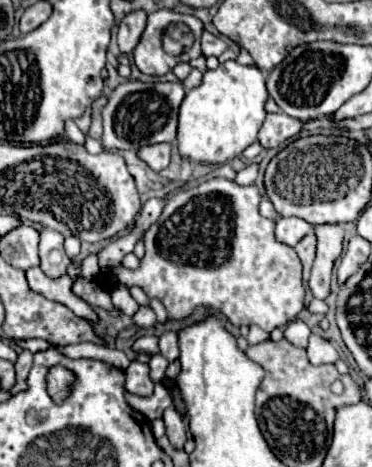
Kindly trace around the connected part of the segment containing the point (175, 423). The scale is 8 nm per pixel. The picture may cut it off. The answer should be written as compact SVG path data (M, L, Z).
M173 406L165 410L163 422L165 422L165 428L167 428L167 438L169 438L169 442L171 442L177 450L183 450L183 444L185 444L185 424L183 424L179 412L177 412Z

